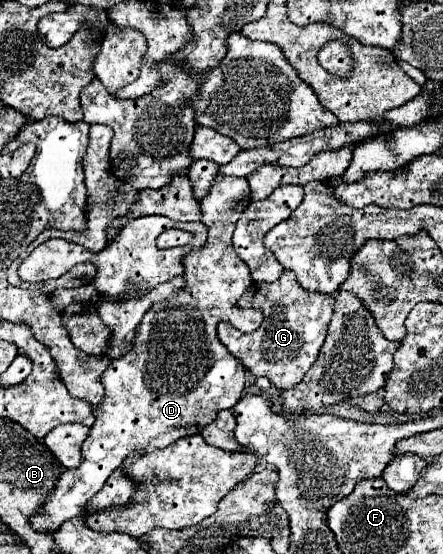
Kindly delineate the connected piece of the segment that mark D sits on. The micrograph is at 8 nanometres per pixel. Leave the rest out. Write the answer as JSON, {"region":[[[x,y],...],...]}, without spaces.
{"region":[[[217,177],[217,179],[215,179],[215,185],[211,187],[211,193],[201,201],[201,213],[203,213],[201,221],[209,227],[207,245],[205,245],[201,251],[195,251],[195,253],[191,253],[191,255],[187,255],[187,257],[183,259],[183,261],[185,261],[185,273],[183,273],[183,277],[185,277],[187,287],[183,289],[183,293],[177,293],[175,297],[169,297],[167,301],[153,305],[153,307],[145,313],[145,317],[143,317],[143,321],[141,321],[141,325],[139,325],[139,333],[135,335],[131,353],[123,355],[119,361],[113,359],[111,365],[109,365],[109,369],[101,375],[101,383],[103,383],[103,387],[105,387],[105,401],[95,407],[95,419],[97,419],[97,421],[95,421],[95,425],[91,427],[91,435],[89,435],[87,441],[83,443],[83,463],[79,465],[79,469],[69,469],[69,471],[65,471],[65,473],[61,475],[61,479],[59,479],[59,483],[57,483],[57,489],[55,489],[53,495],[47,499],[45,507],[39,511],[39,515],[35,515],[35,517],[31,519],[31,527],[33,527],[35,531],[57,531],[63,521],[83,515],[83,505],[85,505],[85,501],[89,501],[89,499],[103,487],[103,483],[107,481],[107,477],[125,461],[125,457],[127,457],[129,453],[133,453],[133,451],[151,453],[151,451],[155,451],[155,449],[165,449],[167,445],[175,443],[175,441],[181,439],[181,437],[197,435],[205,425],[209,425],[209,423],[217,417],[219,411],[235,407],[235,403],[241,399],[241,391],[243,391],[243,385],[245,385],[245,367],[243,367],[243,363],[241,363],[239,359],[235,359],[235,357],[223,347],[223,343],[217,339],[217,323],[226,321],[241,332],[250,333],[257,329],[261,325],[261,321],[263,321],[263,315],[261,315],[261,313],[255,313],[255,309],[241,309],[241,307],[237,305],[237,301],[241,299],[241,295],[243,295],[243,293],[247,291],[247,287],[253,283],[247,265],[237,257],[237,253],[235,253],[235,249],[233,249],[233,243],[231,243],[233,231],[235,231],[235,223],[237,223],[239,217],[241,217],[241,213],[245,211],[245,205],[249,205],[249,185],[247,185],[246,179],[243,179],[243,177]]]}

